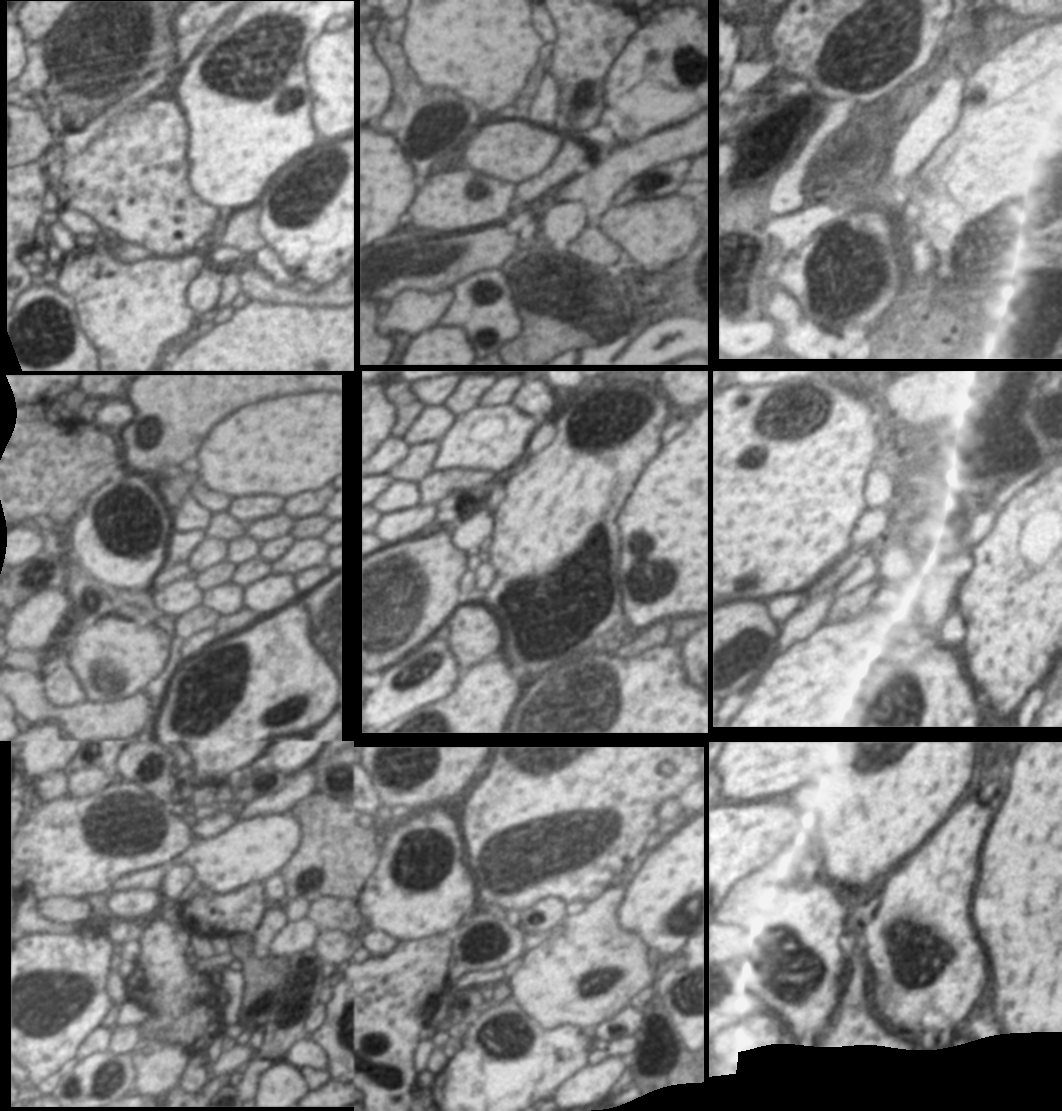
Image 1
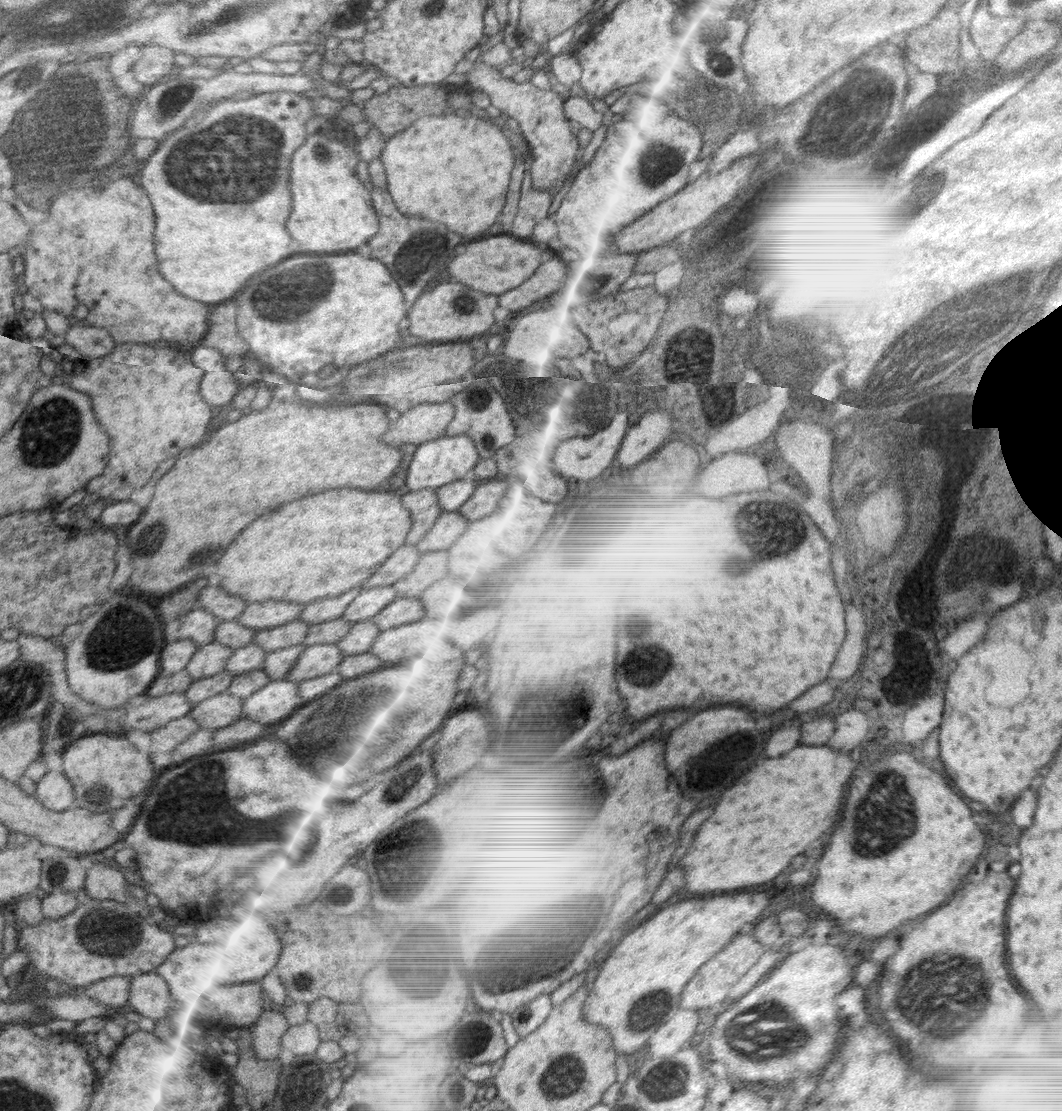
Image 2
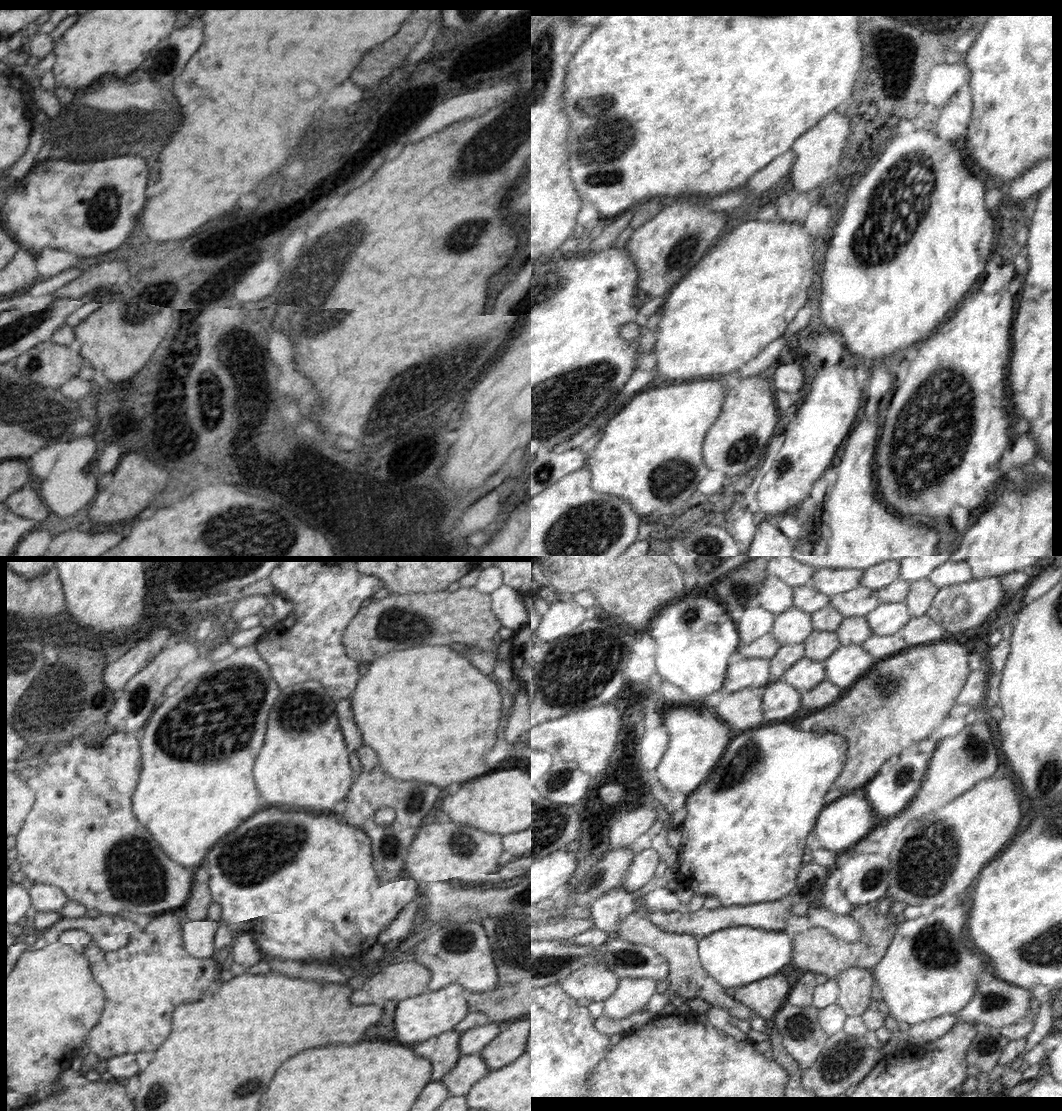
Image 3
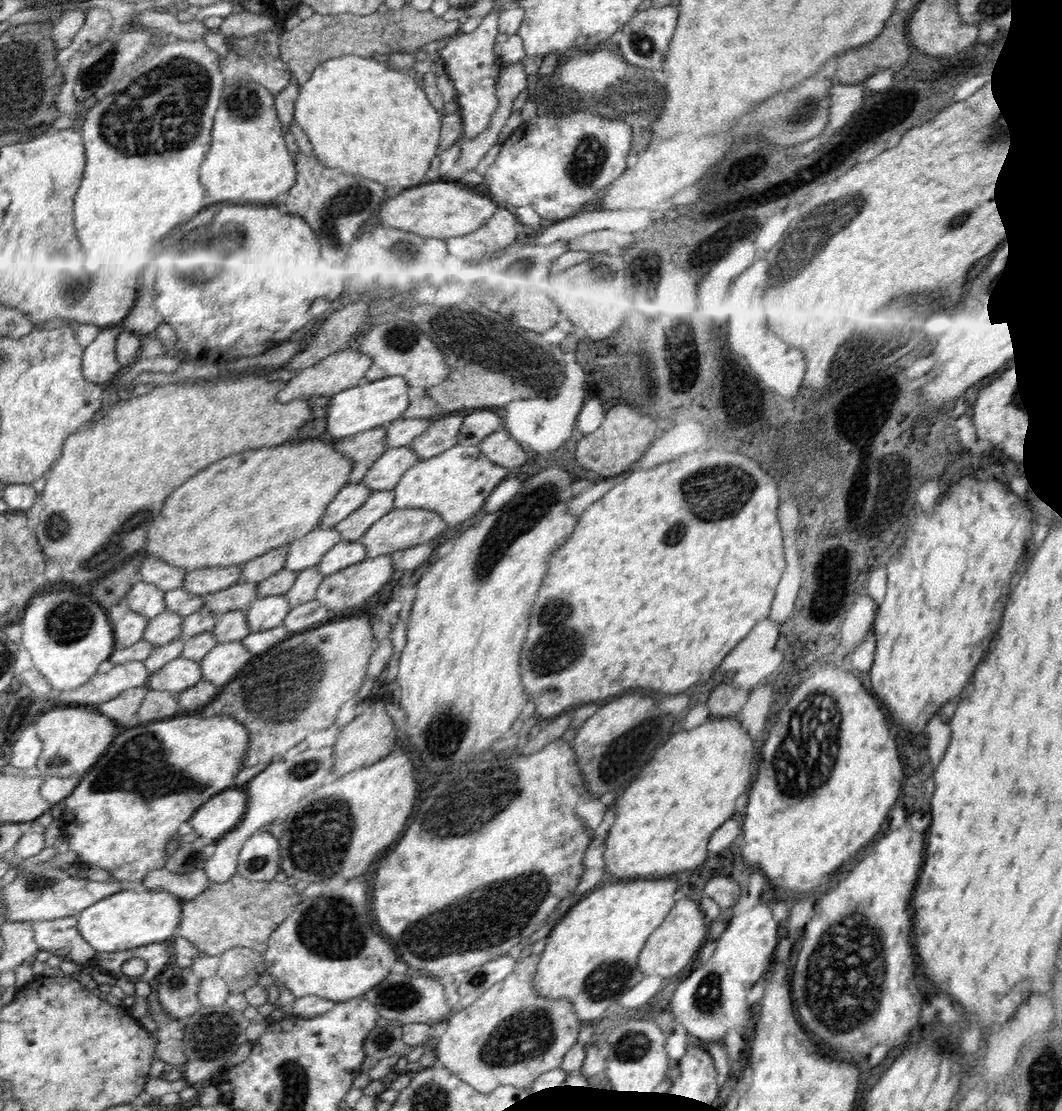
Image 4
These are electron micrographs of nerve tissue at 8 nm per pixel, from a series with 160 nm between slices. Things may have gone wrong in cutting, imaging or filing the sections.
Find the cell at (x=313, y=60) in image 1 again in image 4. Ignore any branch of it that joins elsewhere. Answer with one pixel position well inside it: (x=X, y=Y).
(x=249, y=162)

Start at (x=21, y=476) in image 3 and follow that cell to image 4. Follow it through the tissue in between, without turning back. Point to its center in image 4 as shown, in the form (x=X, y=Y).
(x=479, y=425)

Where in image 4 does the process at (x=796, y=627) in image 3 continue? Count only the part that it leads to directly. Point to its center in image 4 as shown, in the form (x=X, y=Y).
(x=165, y=628)

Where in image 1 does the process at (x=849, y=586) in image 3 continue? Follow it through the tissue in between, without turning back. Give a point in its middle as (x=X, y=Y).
(x=248, y=509)

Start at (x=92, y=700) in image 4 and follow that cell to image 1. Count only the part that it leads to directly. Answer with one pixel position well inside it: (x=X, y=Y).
(x=185, y=595)

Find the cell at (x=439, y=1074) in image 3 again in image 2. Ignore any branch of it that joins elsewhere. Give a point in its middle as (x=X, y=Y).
(x=425, y=505)

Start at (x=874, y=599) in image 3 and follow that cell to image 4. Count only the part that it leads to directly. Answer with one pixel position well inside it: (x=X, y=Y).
(x=240, y=597)

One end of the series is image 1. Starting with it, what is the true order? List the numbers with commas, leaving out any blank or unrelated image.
1, 2, 4, 3

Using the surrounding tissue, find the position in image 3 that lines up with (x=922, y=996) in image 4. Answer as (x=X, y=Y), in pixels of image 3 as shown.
(x=999, y=479)

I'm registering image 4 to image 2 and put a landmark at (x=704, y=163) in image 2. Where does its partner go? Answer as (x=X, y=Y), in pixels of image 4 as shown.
(x=643, y=150)

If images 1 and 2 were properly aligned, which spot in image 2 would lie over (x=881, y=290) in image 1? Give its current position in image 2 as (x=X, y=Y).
(x=820, y=388)

